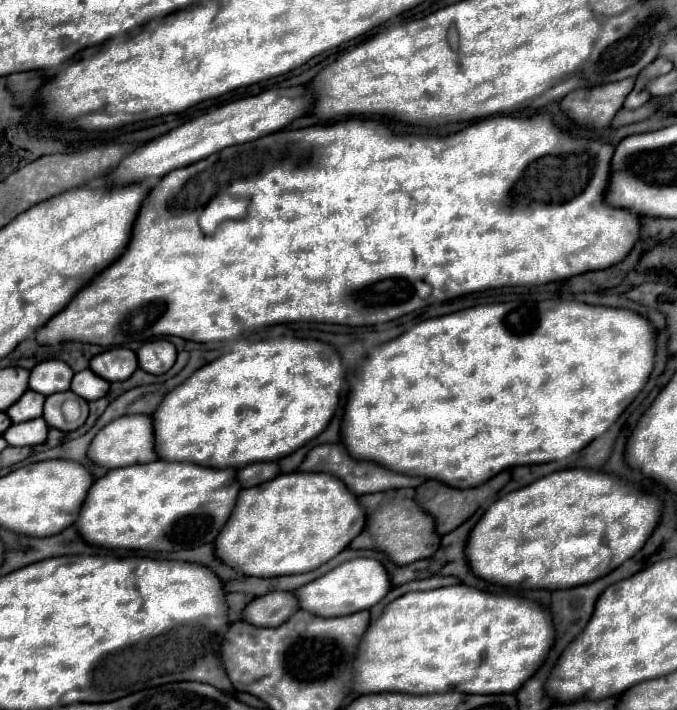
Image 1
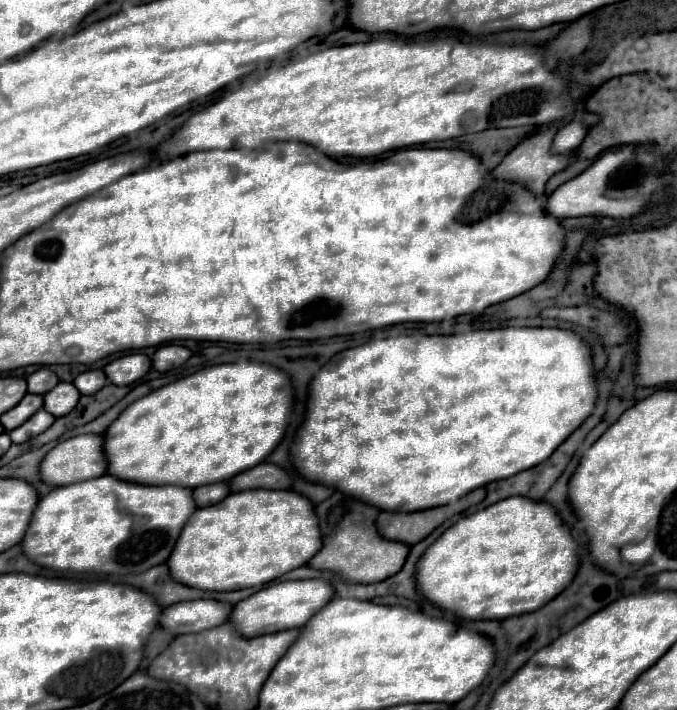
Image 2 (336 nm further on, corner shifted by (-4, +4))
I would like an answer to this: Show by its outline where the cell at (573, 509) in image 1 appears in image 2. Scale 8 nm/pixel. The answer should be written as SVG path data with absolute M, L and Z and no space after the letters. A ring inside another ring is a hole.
M509 497L495 505L459 519L451 525L417 561L415 587L433 605L453 611L467 621L503 621L541 609L557 597L575 577L577 547L571 531L565 527L555 509L545 501L527 497Z

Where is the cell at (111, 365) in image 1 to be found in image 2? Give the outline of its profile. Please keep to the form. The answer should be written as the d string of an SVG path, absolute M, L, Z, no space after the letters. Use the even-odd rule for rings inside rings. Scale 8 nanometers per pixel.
M141 353L123 355L105 367L105 375L113 385L133 385L151 369L151 359Z

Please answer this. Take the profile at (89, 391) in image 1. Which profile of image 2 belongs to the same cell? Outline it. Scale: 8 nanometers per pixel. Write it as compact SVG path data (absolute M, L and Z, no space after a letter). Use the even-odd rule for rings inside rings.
M85 371L77 375L77 379L73 381L73 385L79 389L81 395L93 395L99 389L103 389L105 383L107 383L107 377L103 371Z

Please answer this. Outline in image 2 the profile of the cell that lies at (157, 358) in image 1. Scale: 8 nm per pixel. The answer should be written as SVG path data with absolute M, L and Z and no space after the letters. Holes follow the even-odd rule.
M163 345L153 355L153 367L157 371L169 371L181 367L191 357L191 351L183 345Z

